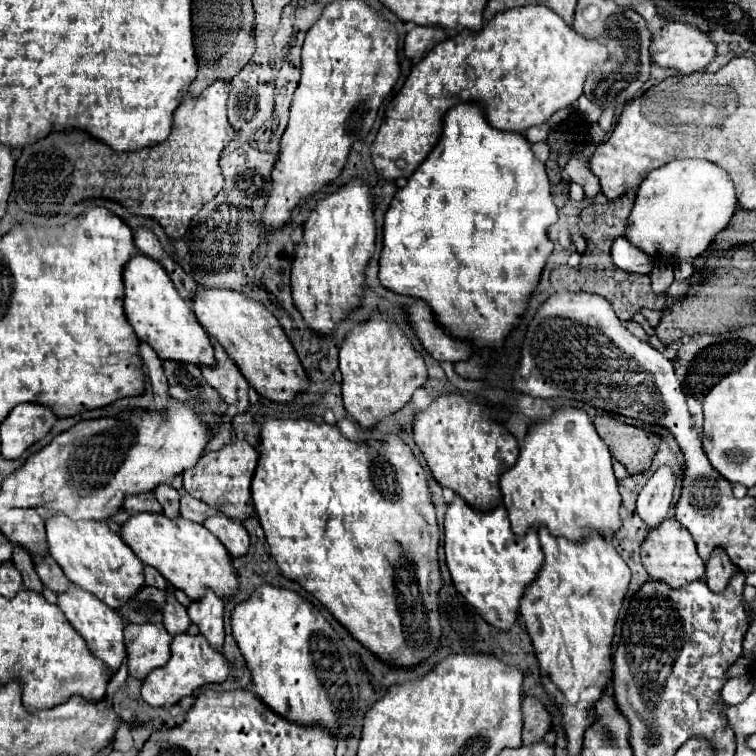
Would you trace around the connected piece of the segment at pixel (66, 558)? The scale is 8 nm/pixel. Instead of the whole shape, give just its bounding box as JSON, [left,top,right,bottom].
[46,512,144,608]

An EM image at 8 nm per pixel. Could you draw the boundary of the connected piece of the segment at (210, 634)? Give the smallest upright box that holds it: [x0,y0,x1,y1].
[188,590,224,648]

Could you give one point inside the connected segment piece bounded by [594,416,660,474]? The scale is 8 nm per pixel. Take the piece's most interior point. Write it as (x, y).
(633, 447)

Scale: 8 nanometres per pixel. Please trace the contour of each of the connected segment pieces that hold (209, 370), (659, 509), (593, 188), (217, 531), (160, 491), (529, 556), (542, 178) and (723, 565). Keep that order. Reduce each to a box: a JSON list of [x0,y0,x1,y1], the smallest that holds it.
[[200,338,250,412],[636,466,678,528],[564,158,600,200],[204,514,250,556],[154,484,180,516],[444,494,544,630],[380,102,558,348],[704,548,736,592]]

